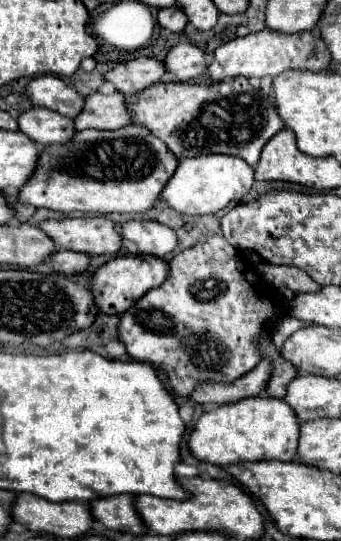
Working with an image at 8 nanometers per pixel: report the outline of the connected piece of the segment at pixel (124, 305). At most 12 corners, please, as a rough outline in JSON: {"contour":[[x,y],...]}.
{"contour":[[118,255],[94,271],[102,313],[122,315],[168,279],[156,255]]}

